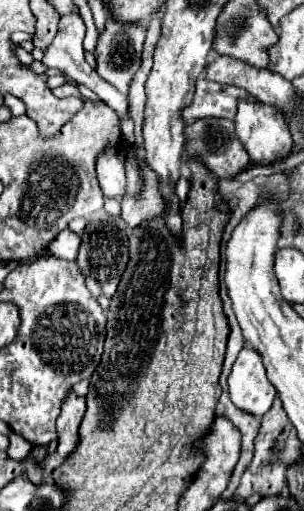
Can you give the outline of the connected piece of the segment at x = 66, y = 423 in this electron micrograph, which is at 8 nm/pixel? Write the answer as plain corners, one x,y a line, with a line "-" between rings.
70,392
70,396
64,400
62,412
60,412
58,420
56,420
56,430
58,430
56,454
62,460
68,458
76,450
76,446
80,442
78,428
80,428
80,422
84,418
84,412
86,412
86,400
78,398
74,392

